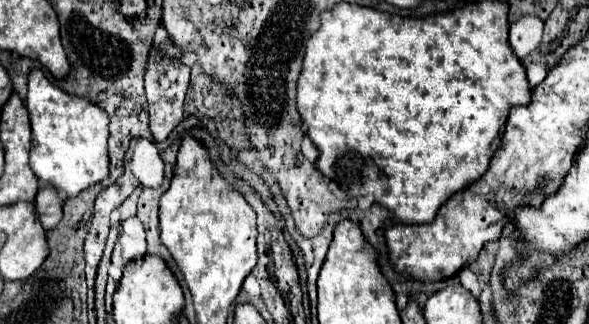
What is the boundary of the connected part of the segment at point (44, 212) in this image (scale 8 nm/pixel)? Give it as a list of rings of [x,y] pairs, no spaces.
[[[44,186],[40,188],[40,192],[36,194],[36,210],[38,210],[38,216],[40,216],[40,222],[46,230],[54,228],[60,218],[62,218],[62,202],[58,198],[58,192],[56,188],[50,188],[50,186]]]

